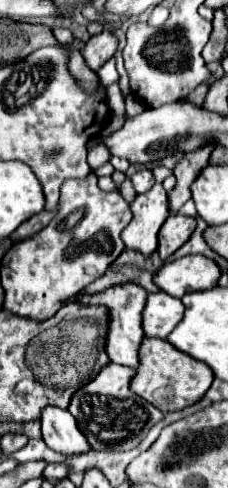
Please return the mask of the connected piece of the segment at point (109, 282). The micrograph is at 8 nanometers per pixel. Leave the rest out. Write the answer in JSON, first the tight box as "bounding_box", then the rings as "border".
{"bounding_box":[82,249,164,293],"border":[[[126,249],[114,263],[112,267],[108,267],[108,271],[96,279],[94,283],[90,283],[82,293],[98,293],[100,289],[110,289],[116,287],[120,283],[128,283],[128,281],[136,281],[140,287],[144,287],[148,293],[156,291],[156,283],[152,283],[152,275],[158,273],[158,269],[162,269],[164,261],[160,259],[160,255],[154,251],[150,257],[130,251]]]}

